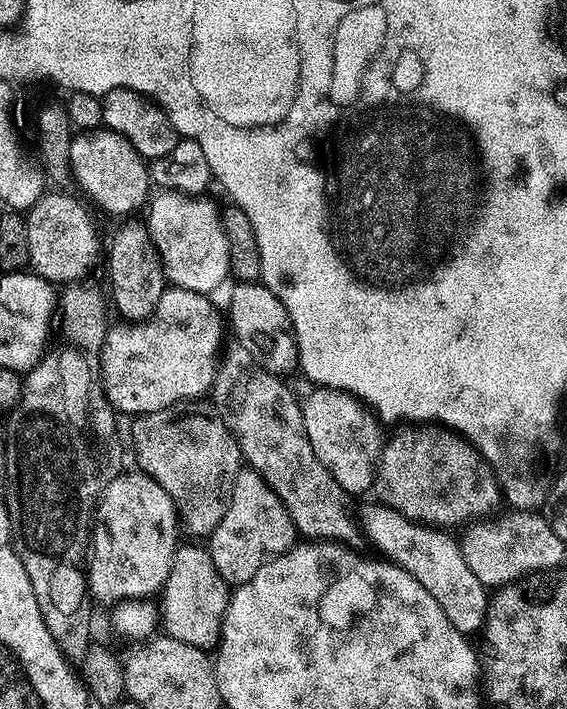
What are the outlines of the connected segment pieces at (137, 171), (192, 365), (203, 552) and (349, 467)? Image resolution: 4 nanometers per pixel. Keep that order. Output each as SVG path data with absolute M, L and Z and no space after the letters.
M101 126L73 135L69 162L75 187L80 187L102 211L112 216L124 216L135 208L145 207L150 196L150 168L122 134Z
M168 286L162 298L158 298L158 306L147 319L113 323L109 327L104 334L104 345L98 353L98 367L102 373L104 396L117 413L157 412L172 404L203 397L200 395L203 392L205 395L211 389L218 371L218 357L222 352L222 316L216 313L215 306L208 300L211 299L203 292Z
M181 543L172 556L170 574L166 578L162 595L158 600L158 607L162 617L162 628L167 635L178 638L178 642L186 642L186 646L198 646L205 650L212 650L220 642L222 622L224 621L224 615L228 609L228 601L230 599L230 586L222 578L222 574L218 574L218 570L214 566L214 558L210 558L207 547L200 545L199 548L196 545L199 543L188 543L192 544Z
M316 386L311 390L313 392L308 397L303 397L302 407L306 438L310 438L310 446L314 446L318 462L330 470L334 482L338 482L344 492L355 494L367 488L369 491L375 485L376 466L386 443L385 433L380 433L381 421L359 396L341 388Z

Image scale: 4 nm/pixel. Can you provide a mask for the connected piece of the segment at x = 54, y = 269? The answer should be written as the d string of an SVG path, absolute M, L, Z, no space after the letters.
M52 190L43 195L32 208L26 212L26 223L28 225L28 241L30 242L30 258L28 259L31 271L37 276L51 282L56 286L64 286L69 282L80 282L87 274L88 268L96 264L96 259L101 259L100 236L96 233L96 224L92 216L72 197L63 191Z

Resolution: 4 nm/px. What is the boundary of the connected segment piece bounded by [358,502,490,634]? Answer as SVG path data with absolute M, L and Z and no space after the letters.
M379 502L364 504L358 512L358 528L383 559L398 565L406 574L418 578L425 590L433 596L434 602L442 606L442 614L450 618L450 622L459 632L473 634L483 629L484 615L488 612L490 599L489 589L484 587L470 566L466 566L466 558L462 558L457 537L441 530L436 526L419 523L415 520L407 520L404 515L395 508L388 508Z

